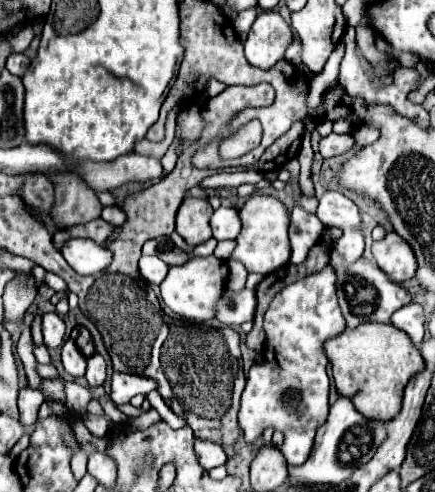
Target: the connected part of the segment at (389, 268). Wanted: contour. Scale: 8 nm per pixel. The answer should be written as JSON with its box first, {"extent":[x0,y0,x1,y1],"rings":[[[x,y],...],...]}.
{"extent":[372,232,418,282],"rings":[[[388,232],[384,240],[372,244],[372,256],[382,272],[392,282],[406,282],[416,274],[418,262],[414,258],[414,252],[410,250],[408,242],[404,242],[402,236],[396,232]]]}

